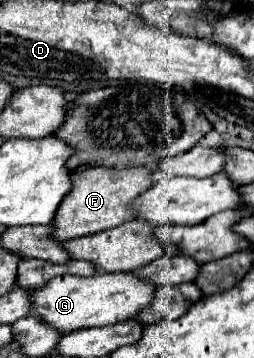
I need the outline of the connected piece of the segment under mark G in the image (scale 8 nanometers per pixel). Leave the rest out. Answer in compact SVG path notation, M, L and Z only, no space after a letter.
M96 273L92 277L78 275L62 275L54 277L42 289L32 293L34 313L54 325L58 331L70 333L86 327L104 327L128 321L138 315L148 303L152 303L152 295L156 295L156 287L152 283L144 283L144 279L136 279L134 273Z

